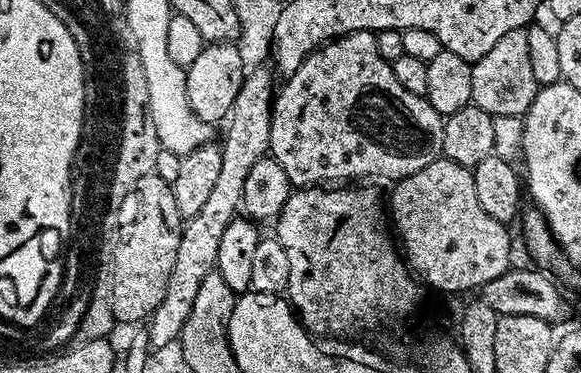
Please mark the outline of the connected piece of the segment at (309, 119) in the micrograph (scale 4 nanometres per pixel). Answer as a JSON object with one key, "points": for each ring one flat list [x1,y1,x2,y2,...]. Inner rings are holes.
{"points":[[361,29,357,33,347,33,343,37,336,37,335,40,327,42,317,49,311,55,303,59,303,63,290,77,284,82,285,86,276,90,273,99,273,114,271,115,271,143,269,144,269,153,283,167,287,179,294,187,325,187,330,183,357,183,360,177,382,177,388,183,396,183,402,177,415,175,415,171,423,171,427,163,436,161,442,156,443,147,443,127,445,126,445,117,431,107,427,98,415,95,395,79,395,71,392,64,379,55,376,36,370,30]]}

